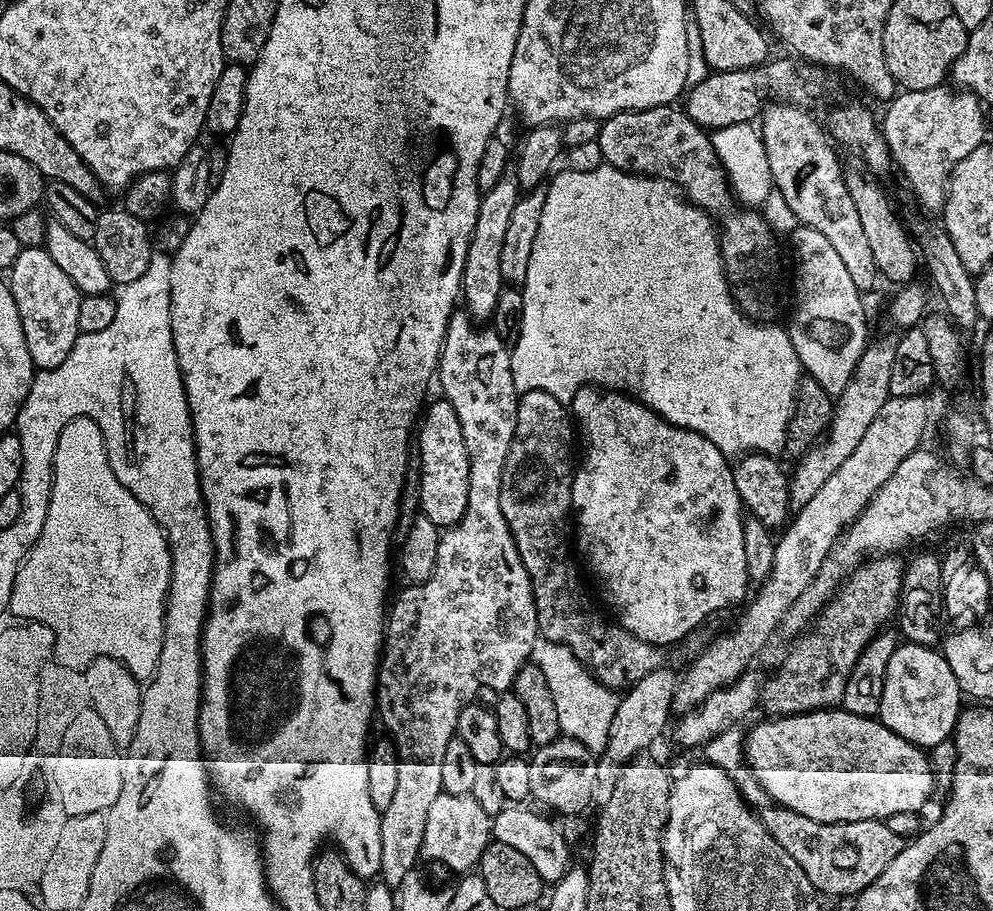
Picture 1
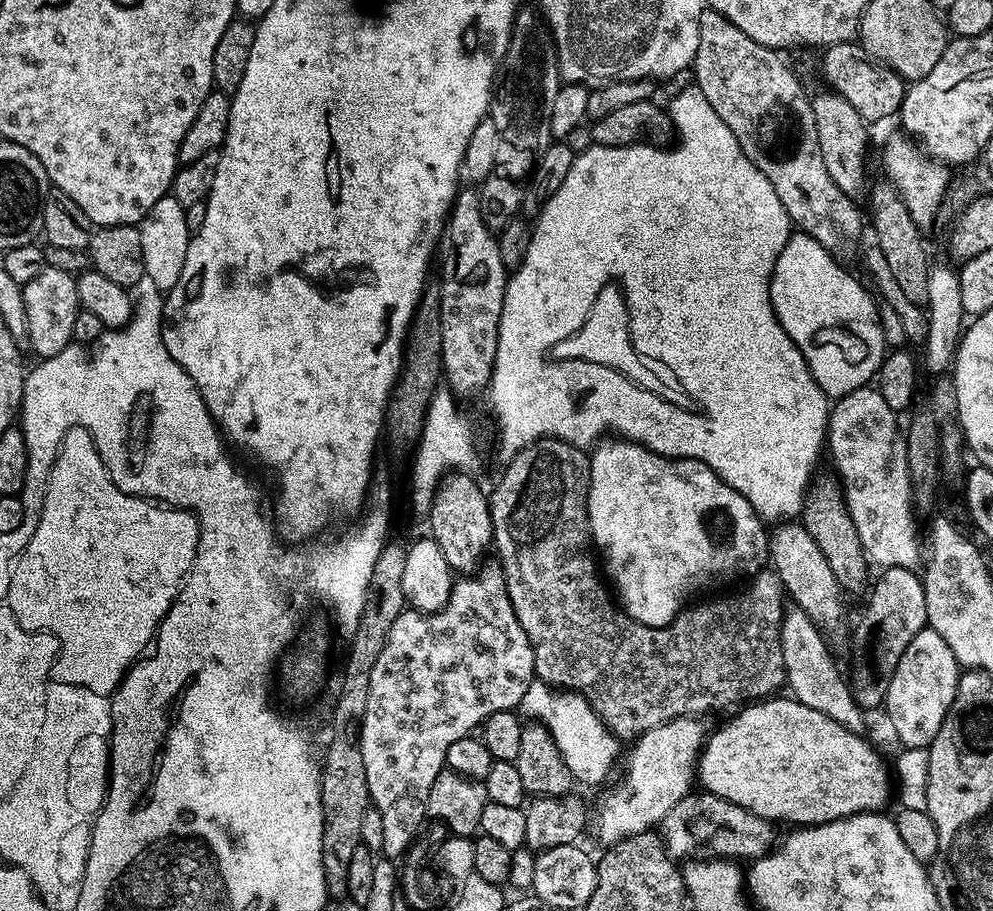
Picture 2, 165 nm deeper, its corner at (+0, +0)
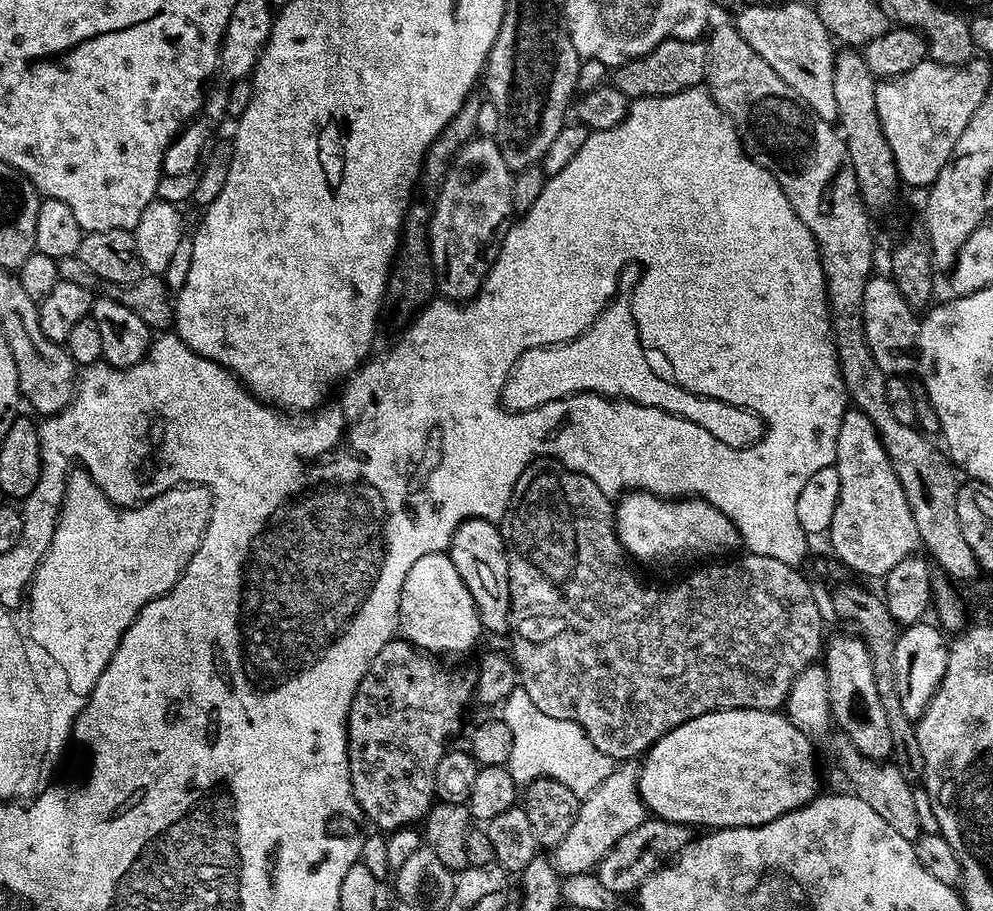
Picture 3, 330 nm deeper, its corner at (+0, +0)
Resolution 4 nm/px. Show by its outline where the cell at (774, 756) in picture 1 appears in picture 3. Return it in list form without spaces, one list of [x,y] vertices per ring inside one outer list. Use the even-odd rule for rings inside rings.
[[[735,708],[734,710],[718,710],[717,712],[711,712],[710,714],[702,714],[698,718],[690,718],[690,722],[682,722],[682,726],[678,726],[674,730],[670,730],[662,738],[658,738],[658,742],[654,742],[651,748],[647,752],[643,753],[642,761],[639,765],[638,771],[640,773],[640,786],[639,794],[640,800],[644,804],[644,807],[649,813],[657,820],[665,820],[666,822],[674,822],[675,824],[687,824],[689,826],[697,826],[701,824],[701,829],[715,830],[718,828],[753,828],[754,826],[762,826],[763,824],[769,824],[774,822],[774,818],[782,818],[782,814],[787,812],[793,812],[798,810],[804,804],[809,804],[810,801],[815,800],[818,795],[818,789],[816,789],[816,752],[812,749],[813,741],[802,730],[798,730],[798,726],[794,726],[794,722],[788,719],[787,715],[780,710],[754,710],[753,708]]]

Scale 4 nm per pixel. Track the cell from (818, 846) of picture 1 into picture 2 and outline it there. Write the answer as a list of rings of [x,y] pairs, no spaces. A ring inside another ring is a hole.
[[[693,790],[671,807],[658,825],[660,837],[669,856],[677,862],[689,858],[755,858],[773,847],[773,825],[758,814],[734,802],[715,796],[712,792]],[[688,856],[688,857],[687,857]]]

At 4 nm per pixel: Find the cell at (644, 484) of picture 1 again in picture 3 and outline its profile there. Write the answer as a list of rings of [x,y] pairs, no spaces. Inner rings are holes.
[[[639,490],[629,491],[627,494],[619,497],[618,503],[615,505],[614,511],[616,513],[616,533],[618,538],[622,542],[625,552],[628,553],[629,557],[635,558],[637,561],[640,560],[700,560],[696,562],[704,562],[709,558],[724,558],[737,547],[741,547],[742,541],[740,538],[740,531],[734,526],[734,522],[730,522],[730,518],[726,518],[726,514],[722,514],[722,510],[718,510],[710,502],[701,500],[699,498],[665,498],[663,496],[655,496],[649,492],[641,492]]]

